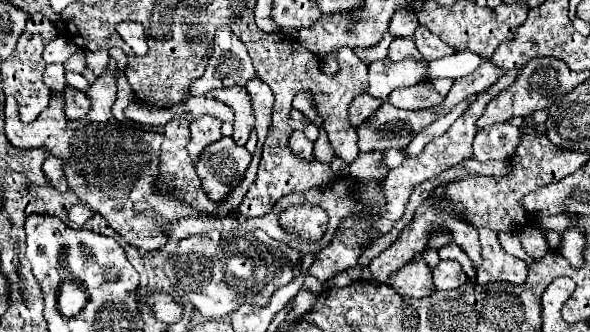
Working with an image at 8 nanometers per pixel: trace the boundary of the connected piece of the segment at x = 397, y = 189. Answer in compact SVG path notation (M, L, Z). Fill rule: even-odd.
M511 69L511 71L507 71L505 75L501 75L501 77L493 83L493 87L489 87L485 93L481 93L481 95L465 109L465 113L451 125L451 129L449 129L445 135L441 135L441 137L433 139L431 143L427 143L427 147L423 149L423 153L417 155L415 159L407 159L403 165L399 165L397 169L391 169L391 171L387 173L387 177L383 179L383 193L385 193L385 197L387 197L387 205L385 205L385 211L383 211L383 213L377 213L377 215L375 215L375 219L377 219L377 231L379 231L379 233L391 231L393 223L403 215L405 205L407 205L407 199L409 199L409 195L411 195L411 191L413 191L415 185L423 183L425 179L437 177L441 171L445 171L445 169L449 169L449 167L453 167L453 165L457 165L457 163L461 163L463 159L467 159L467 157L473 155L473 149L471 149L471 147L473 147L473 139L475 139L475 135L477 135L477 125L475 125L475 121L483 115L483 111L485 111L485 107L489 105L489 101L493 101L493 97L495 97L497 93L501 93L503 89L507 89L507 87L517 79L519 71L521 71L521 69Z

